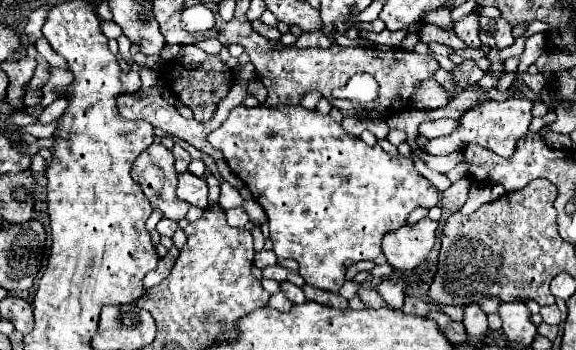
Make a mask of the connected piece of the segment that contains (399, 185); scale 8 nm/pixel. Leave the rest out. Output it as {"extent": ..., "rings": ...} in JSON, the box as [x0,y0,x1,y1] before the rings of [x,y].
{"extent":[208,104,440,292],"rings":[[[264,104],[260,106],[254,106],[254,108],[246,108],[246,106],[236,106],[232,108],[232,112],[228,114],[228,118],[224,120],[224,124],[220,128],[216,128],[210,136],[208,136],[208,142],[218,148],[222,154],[224,154],[224,160],[228,162],[228,166],[232,168],[232,172],[236,176],[240,176],[244,180],[244,184],[250,188],[254,200],[258,200],[268,216],[268,224],[270,224],[270,238],[274,242],[274,254],[284,260],[284,258],[292,258],[300,264],[300,276],[306,280],[306,284],[310,286],[316,286],[316,288],[322,288],[322,290],[330,290],[330,292],[338,292],[342,288],[342,284],[346,282],[346,266],[344,262],[346,260],[352,260],[352,262],[358,262],[358,260],[374,260],[382,248],[382,236],[390,230],[396,230],[400,226],[406,224],[408,220],[408,214],[416,208],[416,206],[426,206],[426,208],[432,208],[438,204],[440,196],[438,196],[438,190],[414,168],[414,162],[412,158],[406,158],[406,156],[390,156],[386,154],[380,146],[366,146],[360,138],[354,138],[350,134],[346,134],[340,124],[332,122],[330,116],[322,116],[318,114],[316,110],[306,110],[302,108],[300,104],[298,106],[274,106],[274,108],[266,108]]]}

